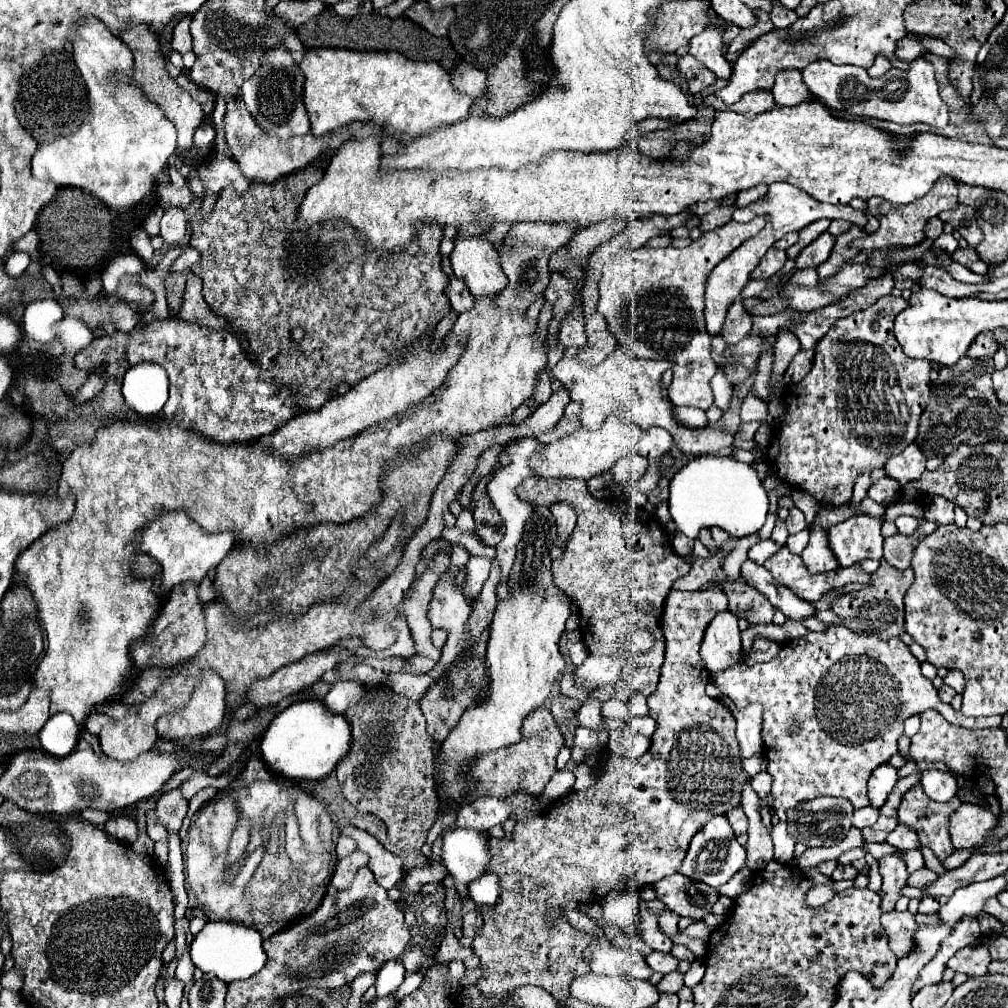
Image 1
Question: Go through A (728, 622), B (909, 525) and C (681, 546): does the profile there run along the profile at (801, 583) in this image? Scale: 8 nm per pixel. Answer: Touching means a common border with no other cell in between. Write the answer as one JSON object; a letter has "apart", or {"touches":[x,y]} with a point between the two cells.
{"A":"apart","B":"apart","C":"apart"}

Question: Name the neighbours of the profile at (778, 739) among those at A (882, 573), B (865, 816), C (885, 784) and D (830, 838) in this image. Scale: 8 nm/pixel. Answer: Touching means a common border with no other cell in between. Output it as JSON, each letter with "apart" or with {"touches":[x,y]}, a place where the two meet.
{"A":{"touches":[867,634]},"B":{"touches":[861,806]},"C":{"touches":[868,779]},"D":{"touches":[810,799]}}

